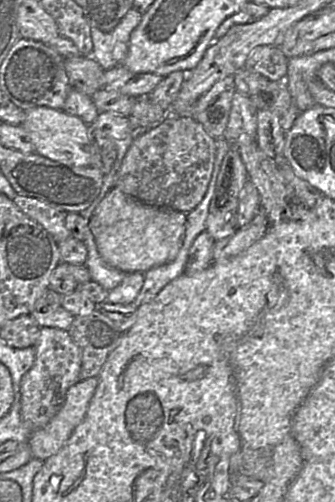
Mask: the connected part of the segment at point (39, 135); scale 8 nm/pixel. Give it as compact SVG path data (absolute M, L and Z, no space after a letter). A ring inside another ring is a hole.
M37 106L25 111L25 120L21 126L30 137L34 153L69 167L91 166L91 130L81 119L62 110Z

